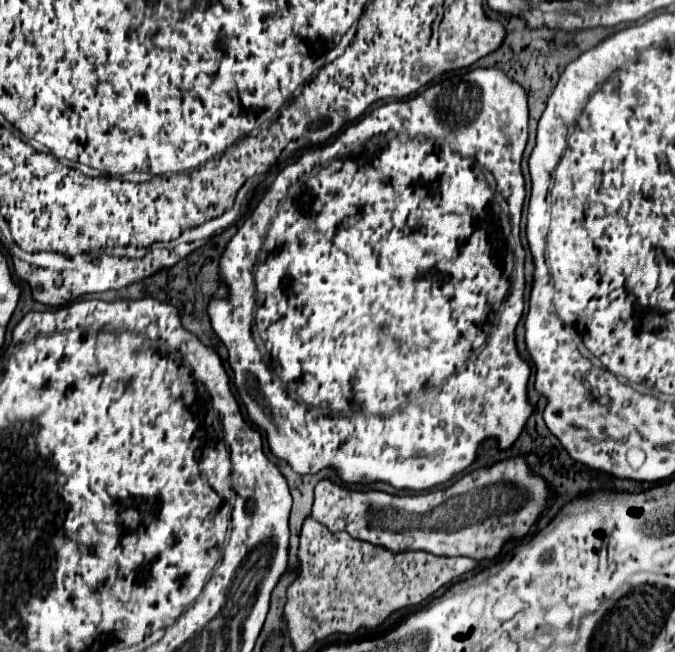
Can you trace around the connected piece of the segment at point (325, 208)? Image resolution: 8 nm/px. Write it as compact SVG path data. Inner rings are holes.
M477 68L461 76L451 76L413 98L383 104L357 124L349 126L331 146L309 150L299 162L281 170L253 208L251 216L227 244L221 256L221 278L229 284L229 298L211 298L211 326L228 350L228 362L235 372L235 386L239 388L239 396L249 418L265 430L271 452L279 460L287 460L297 474L315 474L321 468L335 468L347 484L381 480L393 484L397 490L429 490L465 470L475 460L475 450L481 442L493 438L499 442L499 448L509 448L521 434L529 414L533 412L527 402L527 380L531 368L515 348L515 326L521 320L525 306L526 252L520 241L520 221L525 200L521 156L527 144L527 120L529 110L525 90L497 68ZM383 134L393 136L389 144L381 148L377 146L377 150L367 148L367 142L373 136ZM487 176L493 176L493 186ZM495 194L505 200L507 210L495 200ZM501 304L503 310L497 312ZM253 322L257 322L257 330L265 340L265 356L255 346L255 338L249 342ZM293 398L305 406L305 412L293 412Z

